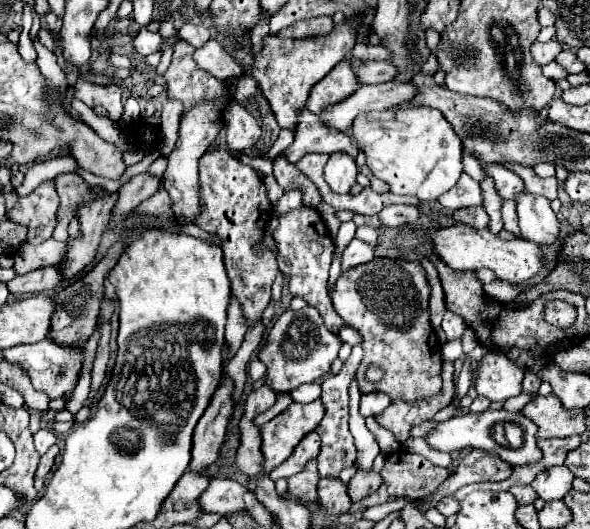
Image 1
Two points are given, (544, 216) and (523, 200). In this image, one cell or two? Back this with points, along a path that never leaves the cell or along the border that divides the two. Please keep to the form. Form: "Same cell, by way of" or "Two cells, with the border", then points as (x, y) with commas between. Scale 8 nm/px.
Same cell, by way of (533, 219)

